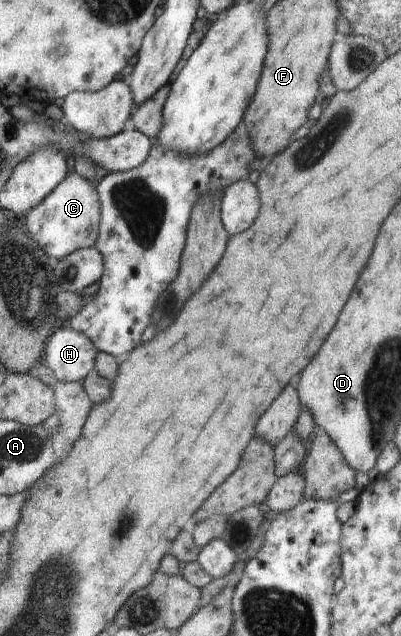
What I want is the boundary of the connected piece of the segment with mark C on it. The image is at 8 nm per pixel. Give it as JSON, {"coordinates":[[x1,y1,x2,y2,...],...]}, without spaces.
{"coordinates":[[72,172,20,222,30,239,46,253,50,263,66,258,80,248,93,247,98,242,98,226,101,222,97,185]]}

